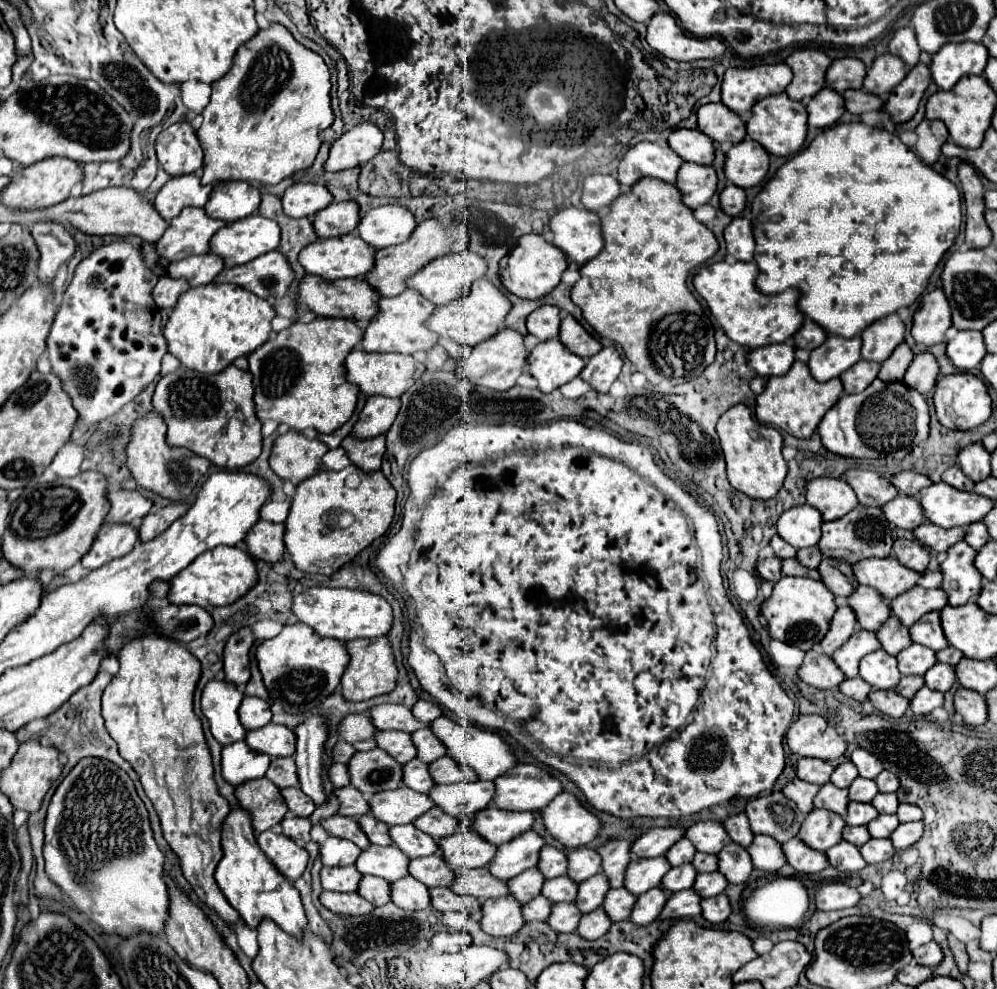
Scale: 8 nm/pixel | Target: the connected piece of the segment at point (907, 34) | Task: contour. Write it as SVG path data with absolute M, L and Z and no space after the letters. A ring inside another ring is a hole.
M903 27L903 29L897 29L891 43L889 43L889 53L893 55L899 55L907 67L915 67L919 63L919 45L917 45L917 39L915 39L915 31L911 27Z

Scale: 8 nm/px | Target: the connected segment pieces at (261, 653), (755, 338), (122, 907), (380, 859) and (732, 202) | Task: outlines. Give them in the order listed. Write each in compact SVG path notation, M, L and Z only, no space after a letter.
M303 623L285 625L277 637L267 639L257 647L255 657L271 701L283 705L287 713L315 711L337 689L347 667L347 651L343 643L335 643L335 639L319 639L319 635L313 635L311 627Z
M721 261L703 267L693 277L693 287L707 301L713 317L721 323L727 337L735 339L735 343L747 349L757 349L757 347L787 341L789 337L795 335L795 331L801 327L805 319L805 315L797 307L797 301L801 297L797 289L787 289L777 295L763 295L755 285L757 273L759 269L757 263L753 261L749 263Z
M99 757L81 759L69 771L69 775L59 783L59 787L55 789L53 799L49 803L49 809L47 809L47 821L45 821L45 869L47 869L49 879L53 883L57 883L57 887L63 889L63 893L67 893L71 897L73 905L81 913L85 913L91 921L99 923L103 927L103 931L107 931L107 933L121 935L121 937L133 935L139 929L161 933L165 929L165 919L167 919L167 913L169 913L169 895L167 895L167 885L163 881L163 861L165 861L165 857L163 857L163 853L159 851L159 847L157 847L157 843L153 839L153 831L151 831L151 825L149 825L147 809L145 809L143 801L139 799L139 795L135 791L135 785L129 779L129 775L123 769L119 769L115 763L107 761L107 759L99 759Z
M371 845L365 851L361 851L359 859L355 861L355 867L361 875L375 875L387 879L389 883L405 877L407 865L409 857L403 855L403 851L399 851L395 845L389 847Z
M727 185L727 187L721 191L719 201L721 201L723 211L725 211L727 215L735 217L735 215L739 215L739 213L745 209L745 203L747 203L745 189L735 187L735 185Z

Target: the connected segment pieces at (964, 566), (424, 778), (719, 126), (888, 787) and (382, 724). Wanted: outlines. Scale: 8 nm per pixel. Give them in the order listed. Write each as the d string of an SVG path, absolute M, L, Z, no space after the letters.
M965 541L955 543L953 547L947 549L945 561L941 563L941 571L943 571L943 585L941 589L947 593L947 603L949 605L965 605L969 599L975 599L981 591L981 573L975 567L975 555L977 551L967 545Z
M411 759L411 763L405 763L403 765L403 785L419 793L429 793L429 789L435 783L427 771L427 763L419 759Z
M707 103L699 107L699 129L713 141L739 143L745 139L743 119L723 103Z
M881 771L875 777L875 783L877 783L879 791L883 791L883 793L891 793L891 791L897 791L899 789L899 779L891 771Z
M375 705L369 709L369 719L377 729L395 729L395 731L417 731L417 729L409 729L409 727L427 727L425 723L419 723L411 709L407 709L405 705Z

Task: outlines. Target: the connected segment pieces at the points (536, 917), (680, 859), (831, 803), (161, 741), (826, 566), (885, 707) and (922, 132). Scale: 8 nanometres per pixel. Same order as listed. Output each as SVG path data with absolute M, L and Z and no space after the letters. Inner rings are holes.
M539 895L531 903L523 905L523 919L527 919L527 921L545 921L549 913L551 913L551 903L543 895Z
M687 837L679 839L679 841L665 853L667 861L671 863L671 867L679 867L679 865L683 865L683 863L691 863L693 855L695 855L695 847L693 847L693 843L691 843Z
M833 783L823 785L823 787L819 789L819 793L815 795L815 801L813 801L815 807L829 809L829 811L841 815L841 817L845 817L847 803L849 803L847 789L837 789L837 787L833 787ZM843 803L845 803L845 807L843 807Z
M147 627L147 635L139 635L139 639L131 639L131 643L125 643L117 653L117 661L119 673L113 677L103 693L105 727L109 735L117 741L119 755L137 771L145 795L153 801L153 807L161 819L165 839L181 859L185 879L191 883L203 903L213 907L229 925L235 925L239 913L229 907L213 877L215 867L223 857L221 825L229 813L229 803L217 793L203 727L193 711L193 693L197 681L201 679L201 663L193 653L187 651L183 643L175 643L175 639L161 639L161 635L151 635L151 627Z
M823 559L821 565L817 567L817 571L821 573L821 581L825 583L825 587L835 595L835 597L849 597L855 589L853 581L845 577L845 573L837 567L839 561L835 559Z
M889 689L889 691L871 691L869 701L873 703L873 707L877 711L881 711L889 717L903 717L903 713L909 709L909 699L901 697L893 689Z
M923 119L919 125L917 125L917 153L919 157L927 163L927 165L933 165L937 161L937 157L941 155L941 145L949 139L949 133L947 133L947 127L943 121L935 119L935 121L929 121L929 119Z

